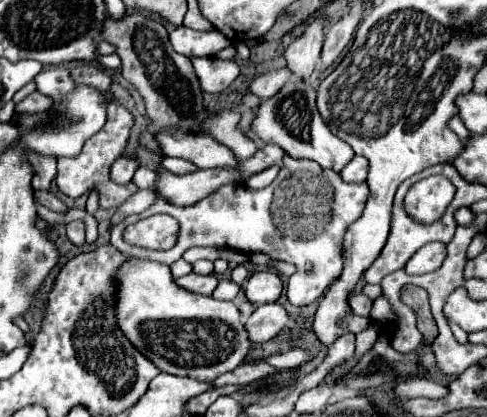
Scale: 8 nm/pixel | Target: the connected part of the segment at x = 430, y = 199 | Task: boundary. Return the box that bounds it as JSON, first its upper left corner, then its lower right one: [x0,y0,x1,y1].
[404,176,454,222]

